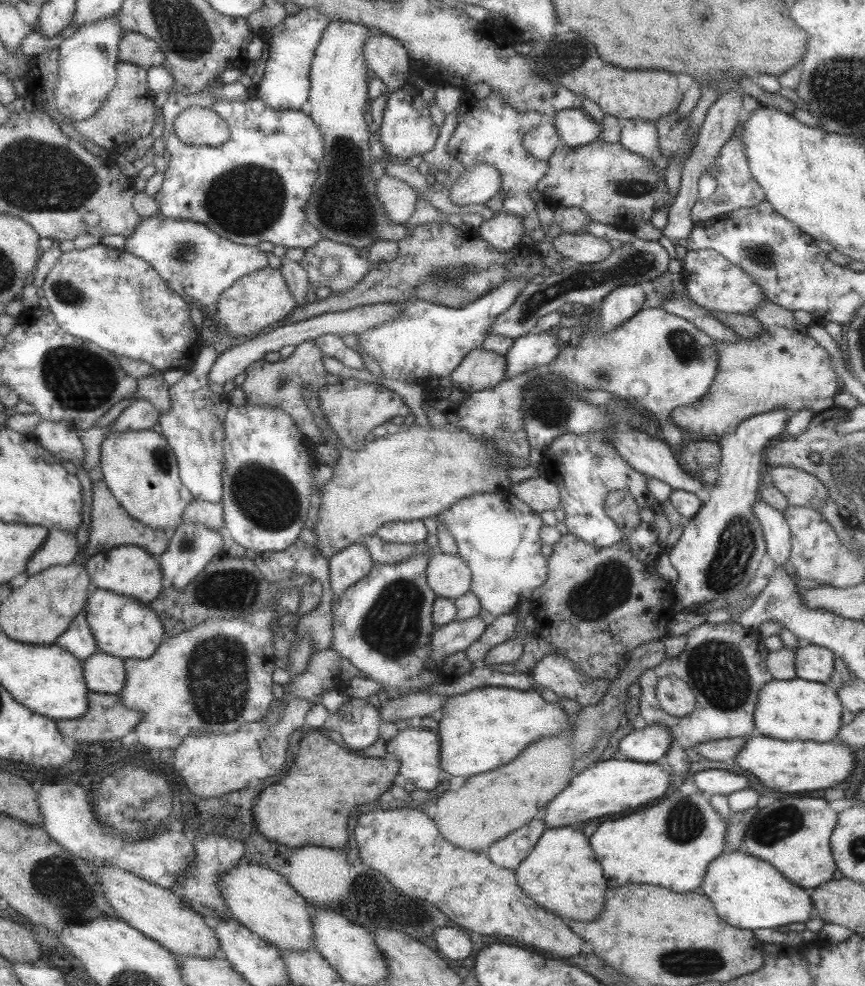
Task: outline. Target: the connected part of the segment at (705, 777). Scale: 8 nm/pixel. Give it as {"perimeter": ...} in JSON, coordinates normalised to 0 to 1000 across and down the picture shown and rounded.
{"perimeter":[[[808,781],[799,789],[810,803],[840,807],[845,803],[864,799],[864,789],[840,781]]]}

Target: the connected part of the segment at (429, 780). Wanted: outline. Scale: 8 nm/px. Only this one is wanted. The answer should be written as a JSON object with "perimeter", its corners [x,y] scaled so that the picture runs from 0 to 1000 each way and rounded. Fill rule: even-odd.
{"perimeter":[[[480,736],[462,737],[460,743],[445,755],[449,767],[461,772],[460,784],[481,798],[482,806],[491,801],[501,801],[510,791],[518,791],[518,786],[508,778],[508,745],[503,740]]]}

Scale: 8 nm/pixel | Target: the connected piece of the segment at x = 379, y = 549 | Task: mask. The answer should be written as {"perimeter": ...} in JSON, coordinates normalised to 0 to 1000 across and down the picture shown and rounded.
{"perimeter":[[[432,542],[424,545],[420,550],[422,558],[427,560],[431,571],[454,572],[466,569],[475,563],[482,561],[494,561],[498,564],[499,556],[489,548],[482,552],[464,552],[454,550],[445,550],[440,546],[436,546]]]}

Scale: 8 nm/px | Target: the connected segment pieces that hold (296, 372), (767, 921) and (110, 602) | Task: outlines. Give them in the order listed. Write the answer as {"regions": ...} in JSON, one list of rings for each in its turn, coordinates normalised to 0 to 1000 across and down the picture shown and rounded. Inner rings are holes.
{"regions":[[[[361,345],[350,346],[340,351],[340,356],[313,369],[305,364],[292,366],[280,378],[281,389],[279,395],[283,401],[283,408],[295,411],[309,411],[318,413],[334,421],[341,429],[343,437],[357,444],[358,449],[375,450],[377,442],[364,430],[364,424],[360,416],[353,410],[353,404],[347,394],[354,394],[356,398],[366,398],[378,389],[383,383],[378,375],[373,373],[373,359]]],[[[836,863],[818,877],[809,897],[810,905],[822,914],[829,929],[850,941],[895,942],[914,935],[932,935],[940,916],[935,904],[903,888],[891,876],[873,872],[859,864]]],[[[109,596],[103,599],[96,619],[114,662],[138,668],[166,668],[176,665],[184,653],[191,649],[187,630],[170,613],[156,606]]]]}

